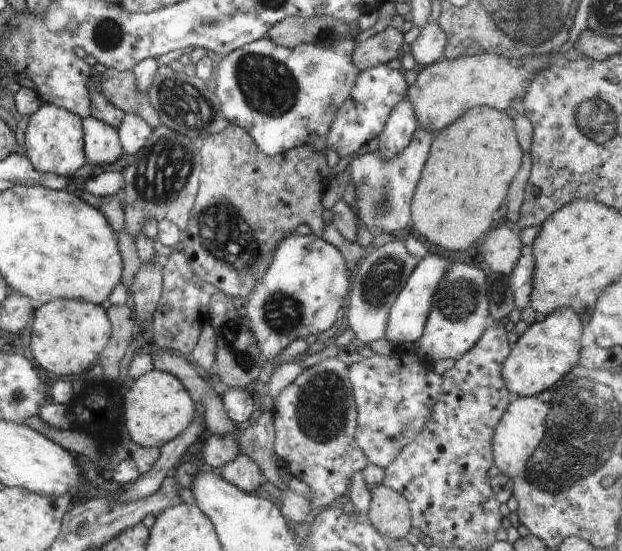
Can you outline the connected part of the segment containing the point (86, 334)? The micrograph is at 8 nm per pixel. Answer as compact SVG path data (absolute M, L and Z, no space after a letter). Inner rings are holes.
M55 299L36 306L32 334L27 335L31 360L43 374L76 376L88 370L110 341L110 322L101 305L79 299Z

